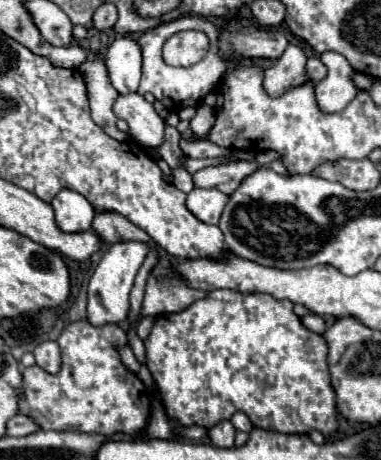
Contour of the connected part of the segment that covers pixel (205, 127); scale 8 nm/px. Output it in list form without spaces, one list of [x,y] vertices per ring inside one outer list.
[[[201,103],[197,107],[197,113],[195,117],[191,119],[191,131],[197,135],[197,137],[203,137],[209,133],[209,129],[213,127],[215,123],[215,111],[211,107],[207,107],[205,103]]]

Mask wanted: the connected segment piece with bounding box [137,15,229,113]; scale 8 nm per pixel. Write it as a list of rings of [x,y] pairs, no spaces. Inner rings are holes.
[[[187,15],[187,17],[179,17],[175,21],[169,21],[169,23],[161,23],[159,27],[151,29],[151,31],[145,31],[139,35],[137,39],[139,47],[141,47],[141,53],[143,53],[143,77],[141,77],[141,85],[139,85],[139,93],[153,93],[157,101],[161,101],[165,105],[165,109],[169,109],[171,113],[179,113],[183,107],[197,107],[197,103],[203,101],[203,97],[207,93],[211,93],[217,83],[227,75],[227,69],[229,69],[229,59],[225,59],[221,55],[221,49],[219,49],[219,27],[213,25],[211,21],[203,19],[203,17],[195,17],[195,15]],[[185,29],[197,29],[197,31],[203,31],[209,35],[211,39],[211,49],[209,53],[195,65],[191,67],[173,67],[173,65],[167,65],[163,61],[163,55],[161,55],[161,49],[165,45],[165,41],[179,33],[179,31],[185,31]]]

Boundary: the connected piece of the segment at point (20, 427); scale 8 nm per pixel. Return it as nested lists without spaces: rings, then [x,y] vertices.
[[[15,415],[9,423],[7,423],[7,435],[13,435],[13,437],[23,437],[23,435],[31,435],[39,431],[39,425],[27,417],[27,415]]]

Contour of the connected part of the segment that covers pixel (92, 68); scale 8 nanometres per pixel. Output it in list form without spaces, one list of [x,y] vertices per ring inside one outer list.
[[[103,59],[95,61],[85,61],[79,67],[85,83],[87,83],[87,93],[89,93],[89,103],[91,103],[91,117],[93,121],[103,127],[107,135],[111,135],[117,141],[129,141],[129,133],[123,133],[117,129],[117,117],[113,113],[113,103],[119,97],[115,87],[111,85],[107,77],[107,69]]]

